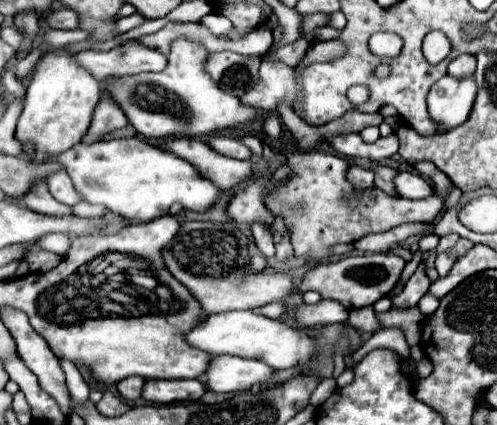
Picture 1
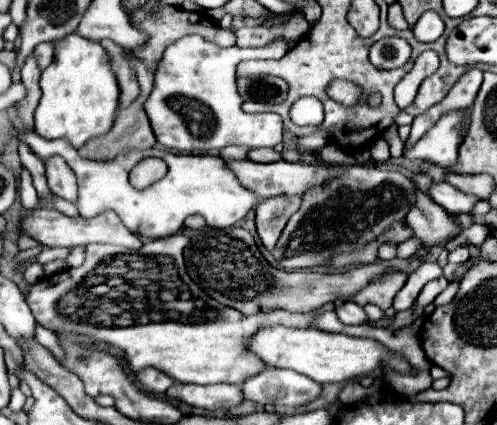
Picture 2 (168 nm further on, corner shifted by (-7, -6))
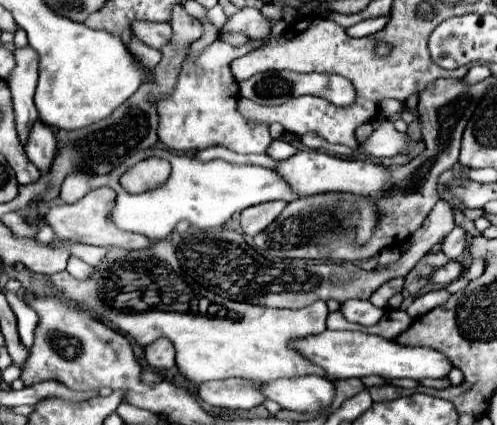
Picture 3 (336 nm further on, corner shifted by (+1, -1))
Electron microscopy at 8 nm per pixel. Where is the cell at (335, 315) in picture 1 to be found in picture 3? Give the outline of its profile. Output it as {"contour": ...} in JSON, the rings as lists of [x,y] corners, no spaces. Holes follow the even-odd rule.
{"contour":[[[348,300],[348,302],[342,304],[340,312],[344,314],[346,320],[358,322],[358,324],[364,324],[364,326],[376,324],[382,318],[382,314],[384,314],[384,310],[376,308],[368,300]]]}

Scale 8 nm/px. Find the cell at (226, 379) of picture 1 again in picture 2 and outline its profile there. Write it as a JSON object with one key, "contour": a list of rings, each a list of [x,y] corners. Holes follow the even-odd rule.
{"contour":[[[266,367],[240,385],[244,399],[256,403],[274,403],[284,397],[284,405],[302,405],[320,395],[320,385],[296,371]]]}

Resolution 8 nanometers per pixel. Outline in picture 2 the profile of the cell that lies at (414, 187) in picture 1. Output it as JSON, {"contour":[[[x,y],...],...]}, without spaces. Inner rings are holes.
{"contour":[[[432,183],[428,187],[428,197],[442,205],[448,213],[456,213],[456,211],[470,211],[474,207],[474,203],[478,201],[478,197],[472,197],[472,195],[466,195],[458,189],[454,189],[452,185],[448,183]]]}

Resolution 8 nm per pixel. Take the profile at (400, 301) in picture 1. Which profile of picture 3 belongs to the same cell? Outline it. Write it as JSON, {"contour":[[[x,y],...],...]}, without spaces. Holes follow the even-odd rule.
{"contour":[[[450,260],[446,266],[438,268],[438,270],[430,276],[430,280],[436,282],[436,284],[440,284],[440,286],[448,286],[450,282],[458,280],[458,278],[462,276],[462,272],[464,272],[464,266],[462,266],[460,262],[456,262],[456,260]]]}

